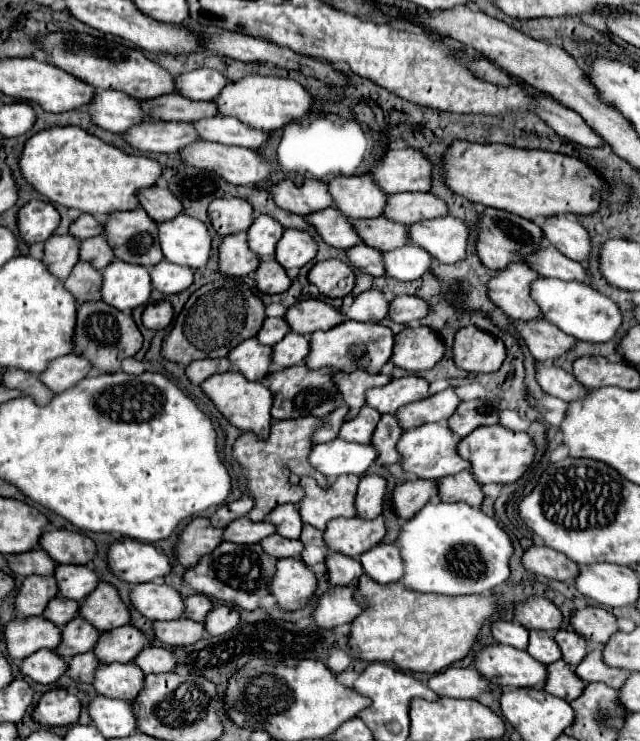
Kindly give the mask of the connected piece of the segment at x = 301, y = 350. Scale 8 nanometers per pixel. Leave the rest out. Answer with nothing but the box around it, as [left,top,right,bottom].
[273,331,309,371]

